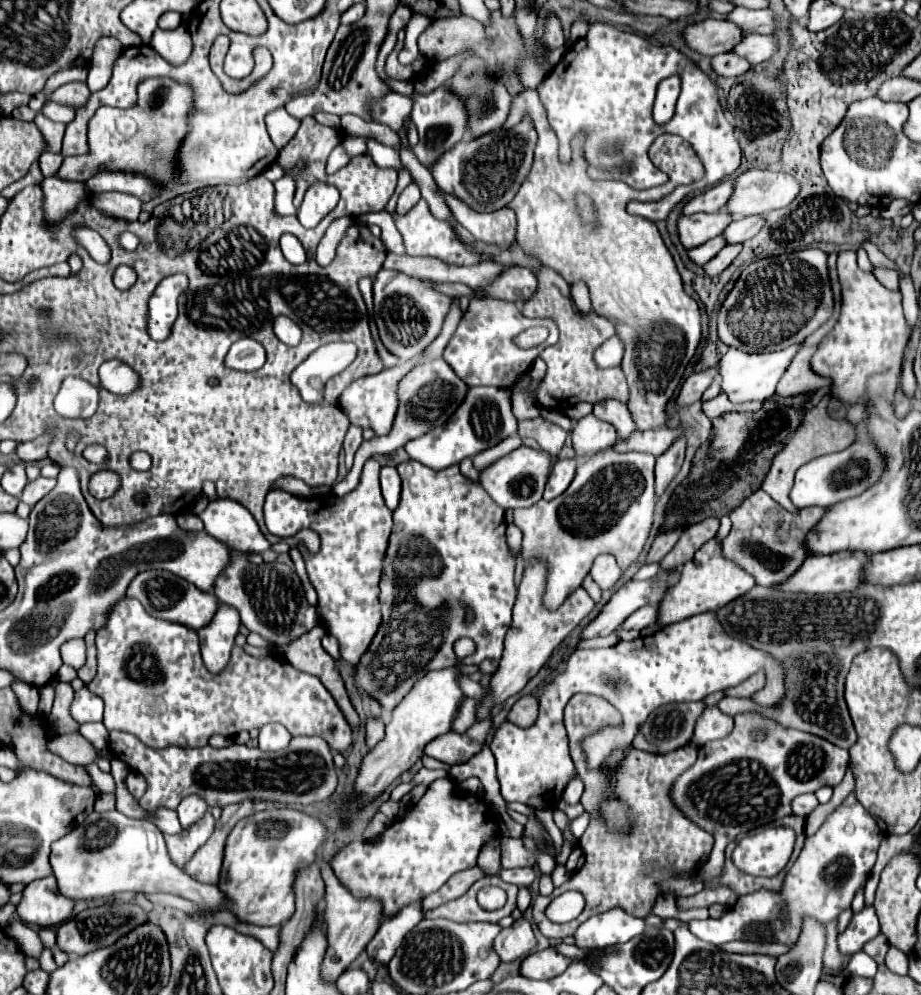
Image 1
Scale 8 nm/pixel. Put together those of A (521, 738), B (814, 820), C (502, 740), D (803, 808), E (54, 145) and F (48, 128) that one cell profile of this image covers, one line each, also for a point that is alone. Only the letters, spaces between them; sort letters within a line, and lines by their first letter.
A C
B
D
E F

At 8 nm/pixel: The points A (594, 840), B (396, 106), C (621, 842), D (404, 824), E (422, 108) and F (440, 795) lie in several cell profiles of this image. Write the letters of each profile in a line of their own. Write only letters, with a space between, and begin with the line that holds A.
A C
B
D F
E

